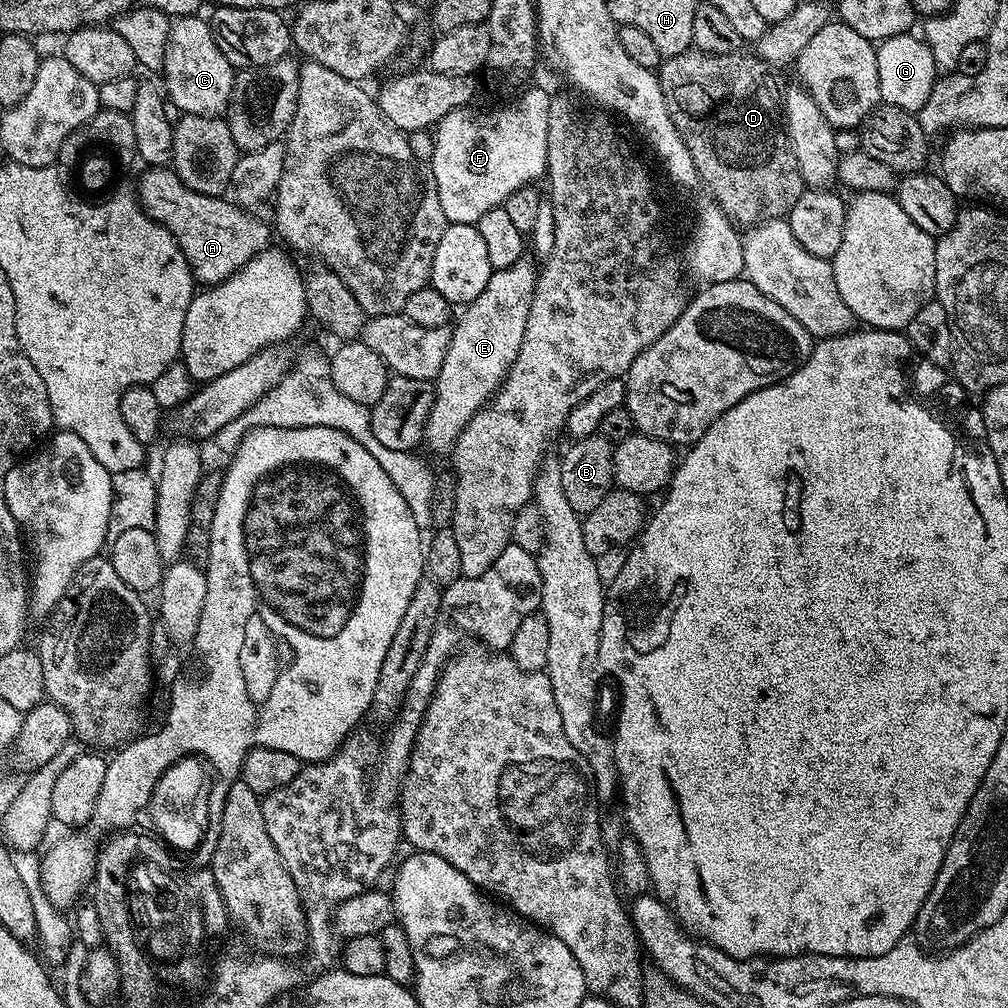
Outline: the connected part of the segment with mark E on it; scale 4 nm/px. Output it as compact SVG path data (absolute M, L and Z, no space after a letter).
M528 258L493 271L490 282L486 282L486 290L461 311L464 313L460 321L458 316L451 325L452 337L446 350L446 362L442 362L442 370L435 378L436 397L424 424L423 443L426 448L428 444L430 451L451 453L470 418L474 418L474 414L478 414L478 410L500 389L522 346L522 334L526 334L526 318L530 314L537 275L537 265L532 265Z

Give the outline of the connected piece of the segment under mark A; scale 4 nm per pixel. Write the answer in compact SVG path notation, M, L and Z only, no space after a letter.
M152 166L147 171L140 180L140 207L154 222L174 234L182 254L186 254L186 262L192 267L192 278L197 285L220 284L269 247L273 229L251 216L251 211L229 202L224 196L207 196L190 190L171 166Z

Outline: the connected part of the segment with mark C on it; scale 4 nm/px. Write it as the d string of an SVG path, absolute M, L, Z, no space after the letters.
M197 14L172 20L164 55L162 88L167 99L172 100L174 106L186 114L220 116L227 109L228 99L232 96L234 69L226 54L218 50L218 42L209 21L202 17Z

